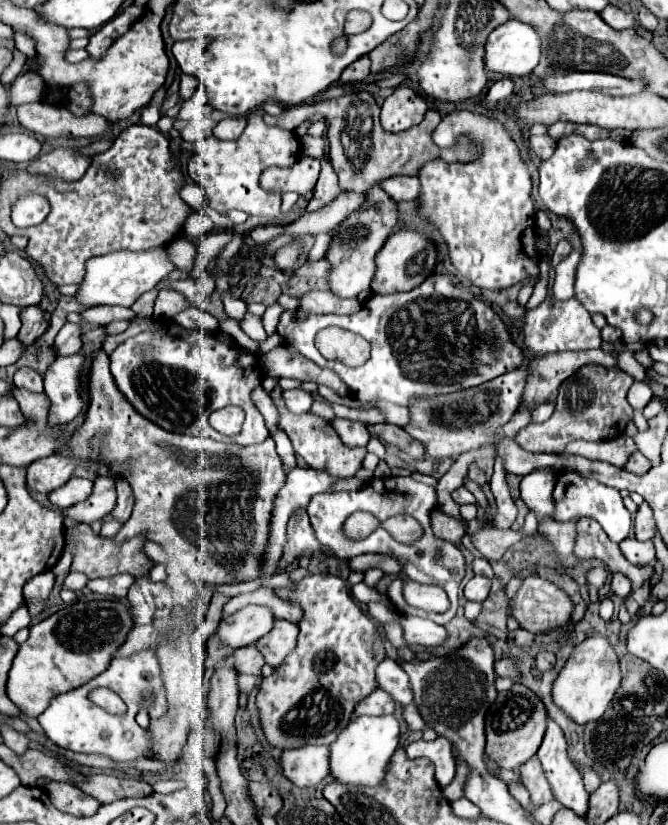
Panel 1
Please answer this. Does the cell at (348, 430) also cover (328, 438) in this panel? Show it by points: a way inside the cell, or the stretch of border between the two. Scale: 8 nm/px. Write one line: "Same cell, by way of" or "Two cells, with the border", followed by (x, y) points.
Two cells, with the border (331, 422), (332, 427), (334, 427), (340, 439), (343, 439), (347, 446), (366, 446)

